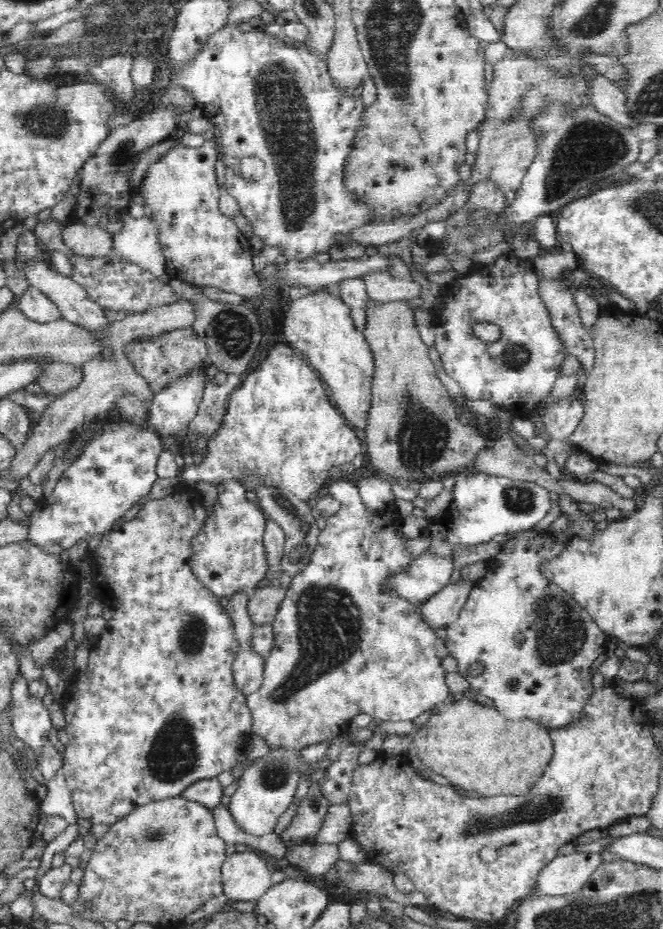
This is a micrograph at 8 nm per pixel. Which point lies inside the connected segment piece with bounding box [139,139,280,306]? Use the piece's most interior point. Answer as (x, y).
(202, 247)

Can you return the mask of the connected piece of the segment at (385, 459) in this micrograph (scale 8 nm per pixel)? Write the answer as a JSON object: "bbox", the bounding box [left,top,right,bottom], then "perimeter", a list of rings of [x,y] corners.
{"bbox":[362,299,485,486],"perimeter":[[[402,299],[388,302],[366,300],[365,329],[362,331],[373,356],[373,379],[371,382],[370,420],[365,431],[366,453],[372,468],[381,476],[386,476],[393,483],[401,486],[420,484],[430,480],[432,476],[446,477],[446,473],[455,475],[457,472],[473,470],[472,462],[478,451],[485,448],[484,434],[478,428],[460,423],[457,417],[458,406],[448,395],[448,390],[438,379],[436,368],[430,358],[428,346],[422,341],[414,308]]]}

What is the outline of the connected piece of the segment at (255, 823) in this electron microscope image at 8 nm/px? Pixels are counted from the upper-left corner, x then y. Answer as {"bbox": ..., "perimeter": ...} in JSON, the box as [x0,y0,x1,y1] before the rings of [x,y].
{"bbox":[229,746,309,836],"perimeter":[[[282,746],[272,747],[265,755],[250,761],[240,780],[235,782],[229,809],[244,831],[262,836],[273,832],[280,816],[290,808],[298,792],[298,780],[309,764],[300,749]]]}

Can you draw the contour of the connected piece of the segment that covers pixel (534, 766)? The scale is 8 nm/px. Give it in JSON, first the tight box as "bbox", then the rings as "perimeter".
{"bbox":[412,697,553,796],"perimeter":[[[463,697],[452,700],[432,711],[429,719],[412,734],[413,747],[420,760],[432,768],[438,776],[447,778],[452,784],[460,784],[466,790],[476,790],[480,796],[492,794],[526,794],[541,777],[545,766],[553,755],[553,743],[547,727],[529,718],[508,719],[496,707],[485,706],[478,701]]]}

